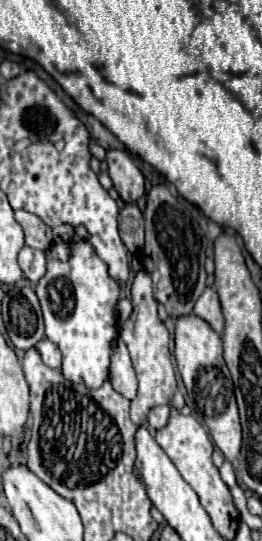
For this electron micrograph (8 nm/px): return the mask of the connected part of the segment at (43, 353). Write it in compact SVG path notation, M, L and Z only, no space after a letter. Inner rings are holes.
M44 338L44 340L40 340L36 344L36 350L38 350L38 354L40 354L40 358L42 358L42 362L46 366L60 368L60 350L58 350L58 346L54 342L50 342L48 338Z

